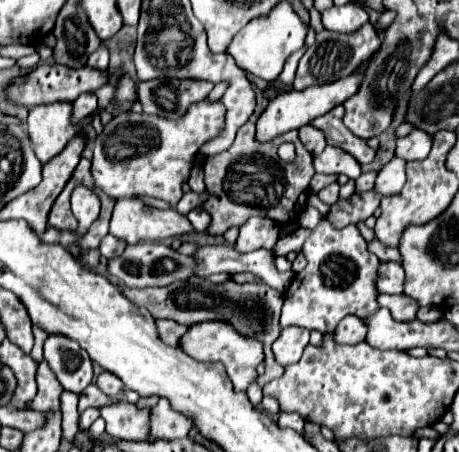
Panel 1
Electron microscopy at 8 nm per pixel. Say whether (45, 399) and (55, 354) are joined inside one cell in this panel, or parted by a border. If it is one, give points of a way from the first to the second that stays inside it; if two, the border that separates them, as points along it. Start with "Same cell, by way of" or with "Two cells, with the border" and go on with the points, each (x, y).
Two cells, with the border (43, 359), (47, 360), (47, 363), (50, 365), (50, 368), (54, 371), (54, 374), (58, 379), (59, 385), (63, 388), (63, 390)

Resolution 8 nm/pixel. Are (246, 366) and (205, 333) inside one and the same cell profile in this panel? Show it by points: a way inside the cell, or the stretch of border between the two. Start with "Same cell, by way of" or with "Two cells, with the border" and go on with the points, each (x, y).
Same cell, by way of (242, 351)

